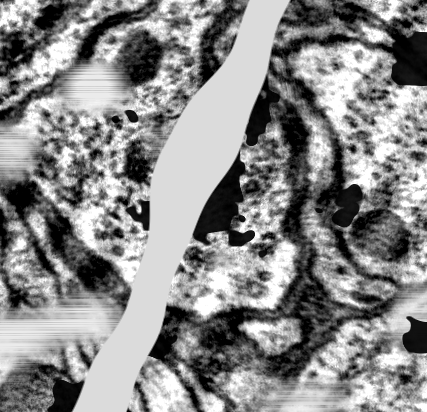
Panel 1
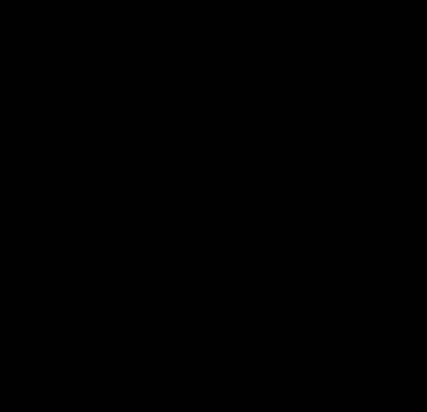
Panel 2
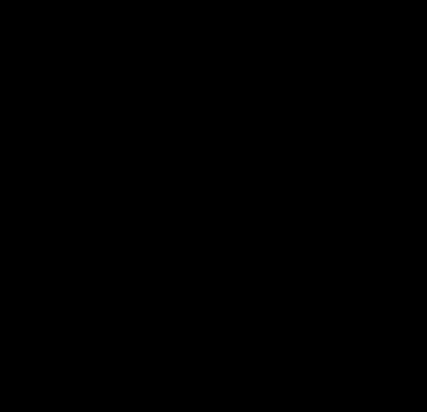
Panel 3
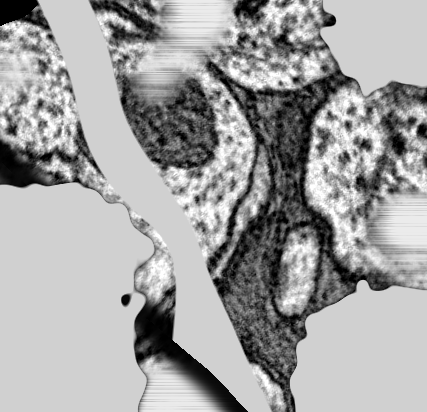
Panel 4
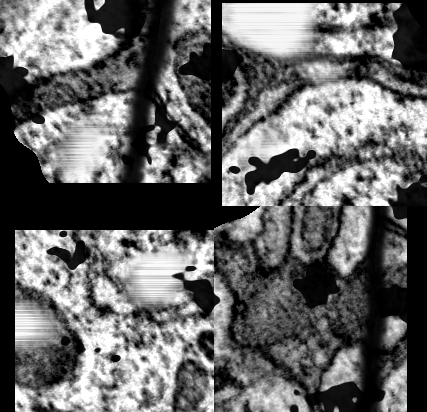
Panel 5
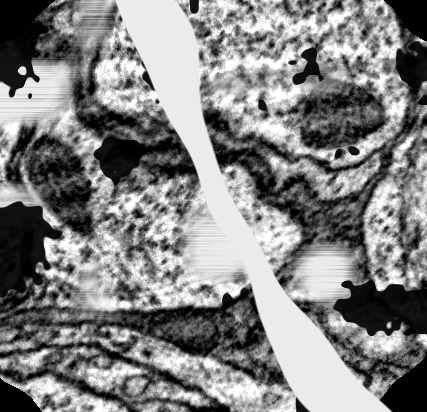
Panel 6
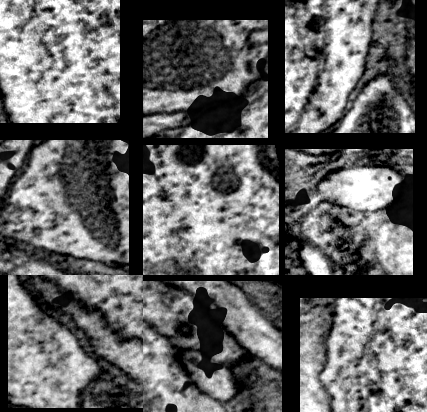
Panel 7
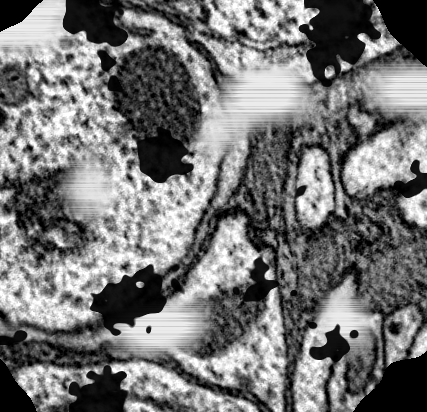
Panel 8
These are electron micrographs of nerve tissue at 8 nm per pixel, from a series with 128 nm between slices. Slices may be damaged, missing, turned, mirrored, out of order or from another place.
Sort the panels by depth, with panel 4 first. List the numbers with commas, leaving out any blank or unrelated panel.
4, 5, 8, 7, 6, 1

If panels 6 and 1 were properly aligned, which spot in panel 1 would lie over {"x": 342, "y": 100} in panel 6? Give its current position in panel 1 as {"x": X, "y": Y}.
{"x": 391, "y": 228}

